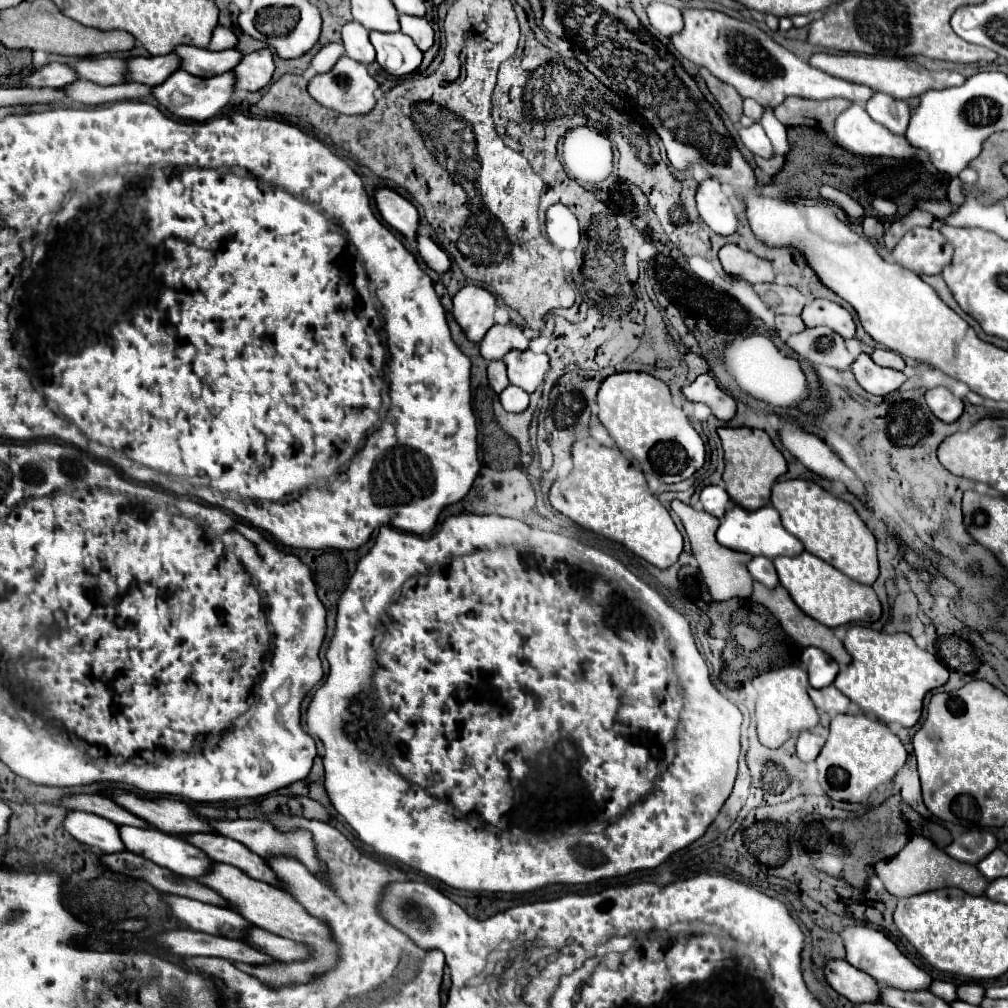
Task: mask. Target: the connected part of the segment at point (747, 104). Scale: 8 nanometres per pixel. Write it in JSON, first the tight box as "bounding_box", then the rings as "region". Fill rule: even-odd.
{"bounding_box":[743,98,763,122],"region":[[[747,98],[743,102],[743,113],[744,115],[752,118],[755,122],[760,120],[760,115],[763,111],[763,107],[754,101],[753,99]]]}

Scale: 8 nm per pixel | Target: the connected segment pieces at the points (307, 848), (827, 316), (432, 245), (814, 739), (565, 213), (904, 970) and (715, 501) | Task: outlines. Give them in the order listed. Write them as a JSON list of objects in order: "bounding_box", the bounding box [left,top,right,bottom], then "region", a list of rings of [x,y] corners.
[{"bounding_box":[208,820,322,876],"region":[[[208,820],[208,824],[212,824],[216,834],[222,834],[226,838],[232,838],[236,842],[242,842],[246,848],[250,848],[254,854],[262,856],[262,858],[270,858],[270,856],[278,856],[278,852],[286,852],[288,856],[298,856],[300,862],[306,864],[306,868],[310,872],[314,872],[316,876],[322,876],[322,862],[316,858],[316,848],[314,842],[308,834],[308,830],[298,830],[298,832],[278,832],[272,824],[264,822],[264,820]]]},{"bounding_box":[802,298,856,338],"region":[[[818,298],[818,300],[810,302],[808,306],[804,306],[802,314],[804,314],[804,324],[808,328],[812,328],[812,326],[828,326],[828,328],[832,328],[834,332],[838,332],[844,338],[854,336],[856,326],[854,326],[852,314],[846,308],[842,308],[840,304]]]},{"bounding_box":[416,234,452,274],"region":[[[418,234],[416,244],[418,244],[418,252],[420,252],[422,260],[424,260],[432,270],[436,270],[438,274],[444,274],[444,272],[448,272],[448,270],[452,268],[450,256],[448,256],[432,238]]]},{"bounding_box":[796,730,826,762],"region":[[[808,730],[800,732],[798,742],[796,742],[798,758],[800,758],[802,762],[812,762],[812,760],[816,760],[816,756],[820,754],[824,742],[826,742],[826,740],[824,740],[822,736],[816,736],[816,734],[808,732]]]},{"bounding_box":[546,204,580,250],"region":[[[554,204],[546,212],[546,234],[558,248],[576,250],[580,244],[578,218],[564,204]]]},{"bounding_box":[842,926,932,992],"region":[[[850,926],[850,928],[844,928],[842,938],[846,944],[846,960],[858,970],[864,970],[866,974],[870,974],[880,986],[890,986],[898,990],[910,990],[910,992],[930,988],[932,976],[920,970],[918,966],[914,966],[906,956],[902,956],[896,944],[880,930],[866,928],[866,926]]]},{"bounding_box":[700,486,730,518],"region":[[[704,486],[700,492],[700,502],[702,502],[704,510],[716,518],[724,516],[728,500],[730,498],[722,486]]]}]

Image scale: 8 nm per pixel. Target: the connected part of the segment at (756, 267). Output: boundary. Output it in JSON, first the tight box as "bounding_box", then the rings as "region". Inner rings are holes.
{"bounding_box":[720,244,774,284],"region":[[[726,244],[720,248],[720,262],[726,274],[742,278],[750,284],[774,282],[774,270],[768,260],[754,256],[752,252],[742,250],[736,244]]]}

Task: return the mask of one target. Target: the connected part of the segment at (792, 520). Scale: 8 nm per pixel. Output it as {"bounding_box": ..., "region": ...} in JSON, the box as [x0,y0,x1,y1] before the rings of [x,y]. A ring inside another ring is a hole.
{"bounding_box":[772,480,878,584],"region":[[[782,480],[772,488],[772,506],[780,512],[784,528],[794,534],[808,552],[860,584],[872,584],[878,578],[876,540],[852,504],[832,496],[812,480]]]}

